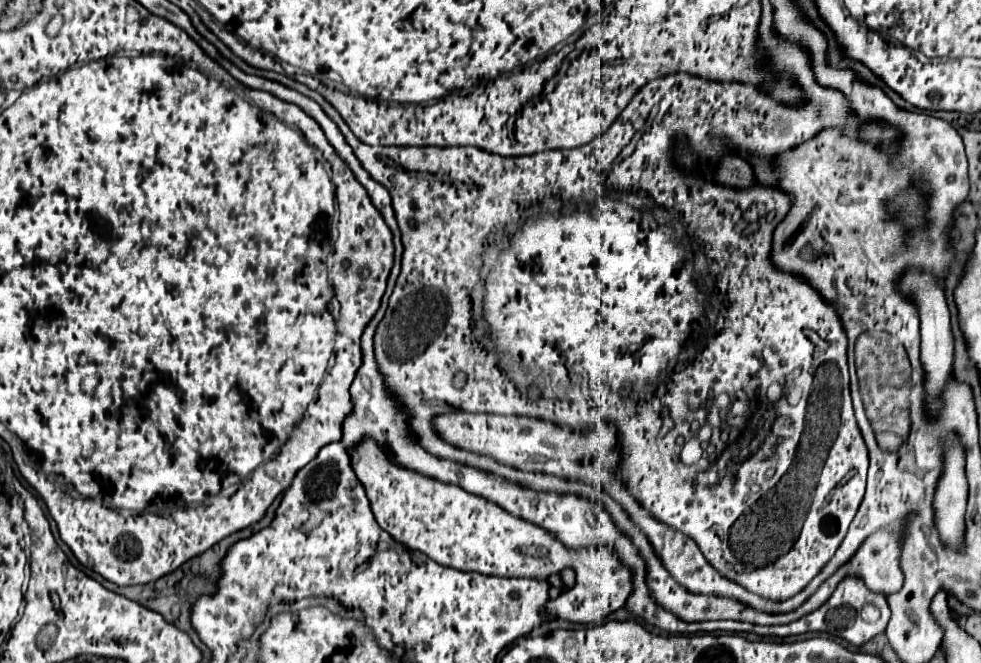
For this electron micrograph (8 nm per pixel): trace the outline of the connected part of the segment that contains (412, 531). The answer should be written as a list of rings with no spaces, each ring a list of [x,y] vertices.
[[[368,439],[352,451],[352,463],[366,489],[378,525],[408,549],[422,551],[440,565],[496,577],[528,577],[542,581],[552,573],[572,567],[577,575],[576,589],[550,599],[546,609],[554,617],[574,623],[600,623],[612,611],[620,609],[632,591],[630,569],[618,563],[614,549],[601,542],[596,548],[566,549],[538,525],[512,517],[478,495],[394,465],[384,451]]]

